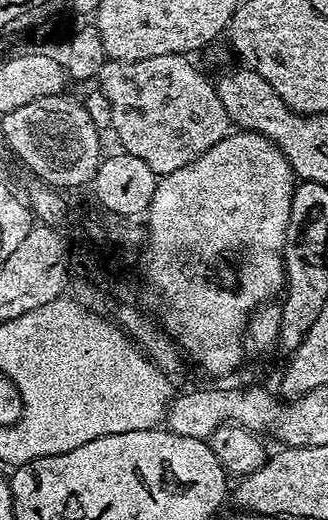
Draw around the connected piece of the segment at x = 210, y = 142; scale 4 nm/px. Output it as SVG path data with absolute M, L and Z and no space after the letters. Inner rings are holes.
M174 53L173 55L153 55L153 59L137 59L136 61L104 61L97 78L98 88L109 99L113 107L111 129L120 141L122 152L133 155L149 167L159 177L169 175L197 159L209 147L221 143L233 126L225 111L225 103L215 90L215 81L207 78L197 66L191 62L190 56Z

